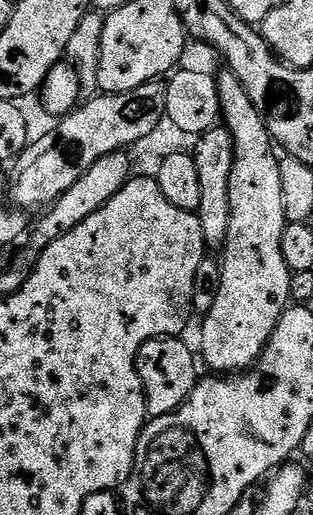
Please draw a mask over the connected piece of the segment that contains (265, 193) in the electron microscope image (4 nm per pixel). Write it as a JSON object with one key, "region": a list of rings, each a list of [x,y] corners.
{"region":[[[223,70],[223,73],[218,73],[217,81],[219,85],[219,98],[220,98],[220,110],[221,110],[221,120],[222,123],[229,129],[229,131],[233,134],[233,150],[235,151],[235,157],[233,158],[233,174],[229,176],[229,234],[227,235],[227,242],[223,245],[221,249],[221,263],[223,265],[223,269],[221,270],[221,291],[217,293],[217,302],[213,302],[213,310],[209,310],[202,317],[203,320],[203,352],[201,348],[201,360],[204,365],[208,364],[210,371],[215,374],[234,374],[237,372],[244,371],[251,367],[252,364],[255,363],[256,360],[259,359],[259,355],[263,353],[265,350],[265,346],[269,342],[269,338],[273,334],[273,330],[277,326],[277,322],[281,318],[281,314],[288,308],[288,306],[292,303],[291,299],[291,267],[287,265],[285,262],[285,254],[283,253],[283,235],[285,234],[285,230],[288,226],[288,218],[287,211],[285,210],[285,198],[283,197],[283,191],[281,190],[281,166],[279,165],[280,157],[278,155],[275,156],[275,152],[277,153],[276,145],[273,143],[271,139],[271,132],[267,129],[267,121],[262,112],[259,111],[259,108],[253,101],[249,98],[249,94],[245,94],[245,86],[241,84],[238,78],[236,78],[235,73],[230,70]]]}

